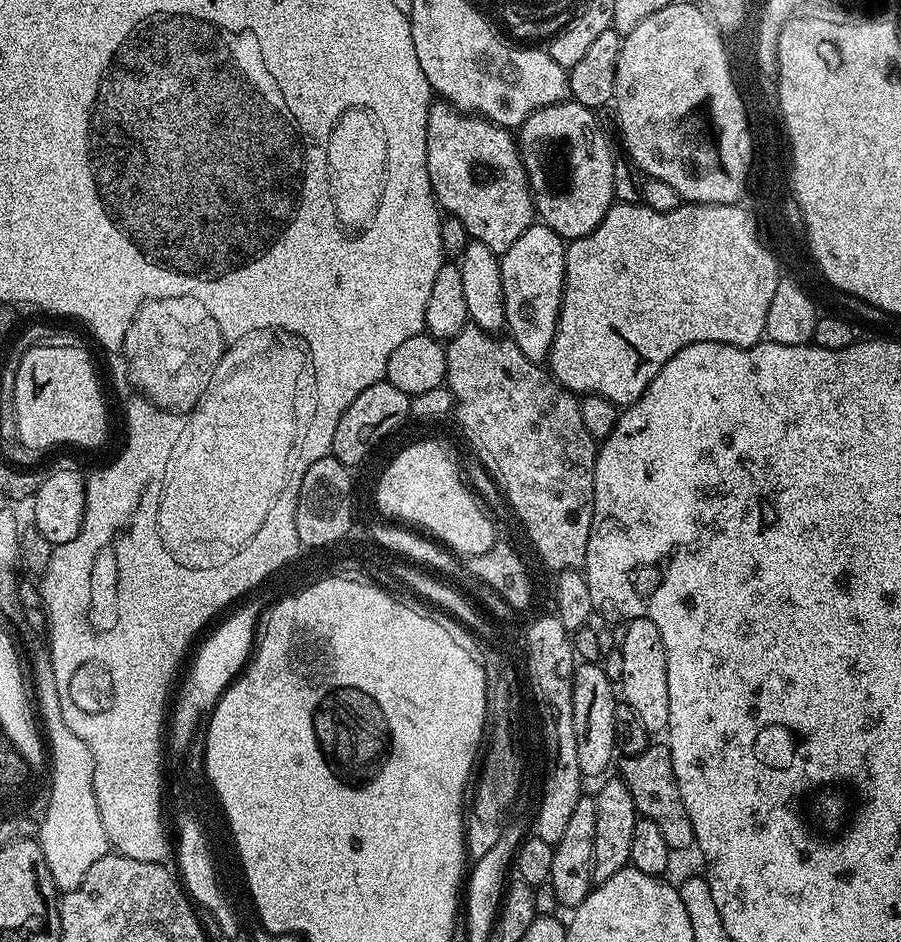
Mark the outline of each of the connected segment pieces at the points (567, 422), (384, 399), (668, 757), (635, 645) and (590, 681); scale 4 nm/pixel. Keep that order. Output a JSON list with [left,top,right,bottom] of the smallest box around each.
[[446,326,598,574],[331,380,412,466],[619,743,696,849],[618,616,670,733],[572,663,618,778]]

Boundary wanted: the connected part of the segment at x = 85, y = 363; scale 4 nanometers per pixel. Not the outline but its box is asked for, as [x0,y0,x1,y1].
[14,342,108,448]

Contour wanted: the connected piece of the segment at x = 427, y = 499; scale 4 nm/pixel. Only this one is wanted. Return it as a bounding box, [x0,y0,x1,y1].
[375,440,498,558]

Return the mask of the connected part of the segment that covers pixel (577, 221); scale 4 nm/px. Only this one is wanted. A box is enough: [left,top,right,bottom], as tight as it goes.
[518,98,614,242]

